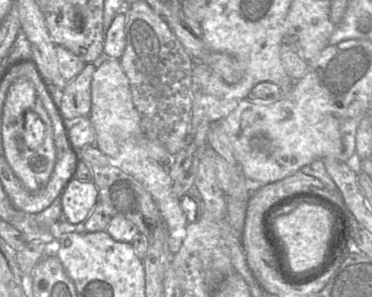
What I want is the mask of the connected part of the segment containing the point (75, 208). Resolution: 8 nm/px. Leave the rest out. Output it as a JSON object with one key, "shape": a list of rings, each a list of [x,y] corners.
{"shape":[[[72,179],[64,187],[59,200],[62,205],[61,220],[83,224],[98,203],[98,189],[92,181]]]}

